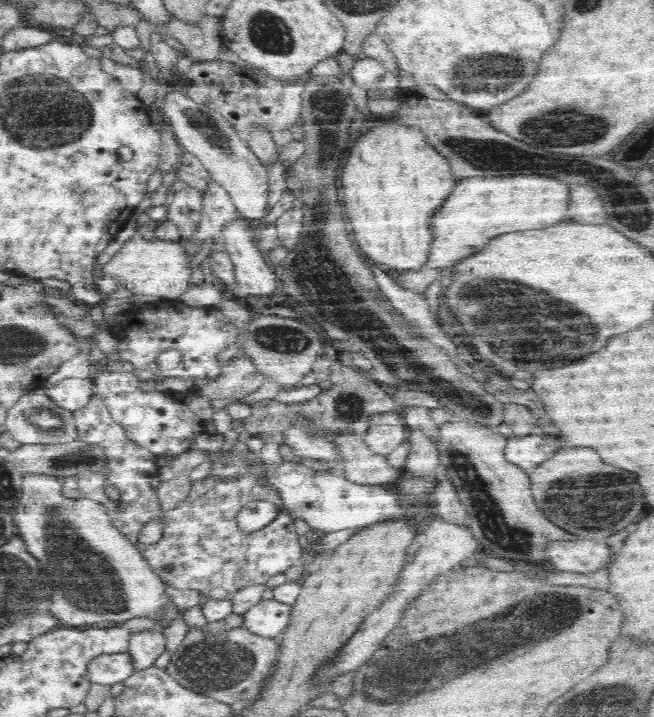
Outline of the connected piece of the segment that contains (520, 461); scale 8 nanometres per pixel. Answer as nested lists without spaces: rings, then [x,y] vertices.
[[[524,435],[508,437],[504,456],[508,462],[519,466],[526,474],[532,474],[538,464],[552,458],[552,454],[560,450],[560,442],[550,435]]]

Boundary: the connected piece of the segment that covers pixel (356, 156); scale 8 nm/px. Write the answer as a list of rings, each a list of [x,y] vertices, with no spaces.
[[[367,122],[366,127],[355,137],[355,142],[351,146],[347,158],[344,160],[342,168],[340,193],[342,204],[346,202],[346,212],[352,228],[354,228],[354,238],[359,249],[360,256],[368,259],[376,265],[382,266],[388,272],[402,272],[404,268],[420,268],[428,260],[428,250],[430,250],[430,216],[434,210],[446,200],[446,196],[454,188],[454,176],[448,160],[441,156],[432,146],[426,144],[426,138],[422,130],[416,127],[394,122],[382,122],[376,126],[374,122]]]

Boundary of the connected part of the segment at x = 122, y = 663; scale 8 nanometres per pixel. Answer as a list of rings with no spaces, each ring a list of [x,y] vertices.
[[[129,652],[102,654],[94,658],[86,667],[91,683],[110,686],[124,683],[134,671],[134,662]]]

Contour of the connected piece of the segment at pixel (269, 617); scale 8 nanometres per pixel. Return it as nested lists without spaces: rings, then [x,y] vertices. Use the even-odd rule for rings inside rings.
[[[276,599],[261,600],[243,615],[243,627],[264,638],[274,638],[289,626],[293,605]]]

